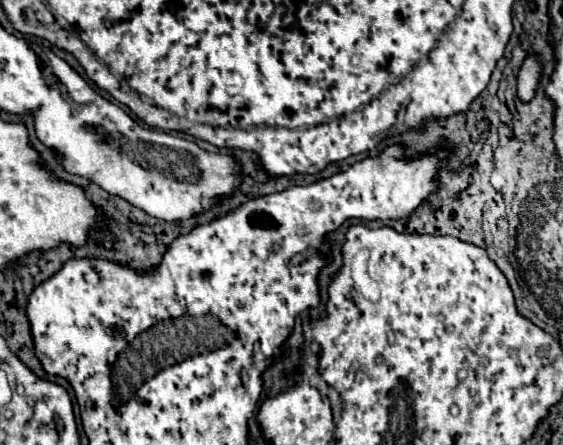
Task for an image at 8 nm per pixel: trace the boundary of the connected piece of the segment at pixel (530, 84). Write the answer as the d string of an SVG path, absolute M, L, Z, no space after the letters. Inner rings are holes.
M527 56L521 72L519 72L519 98L523 102L531 100L531 96L535 94L535 88L537 88L537 82L539 82L539 76L541 76L541 66L537 64L537 60L533 56Z

